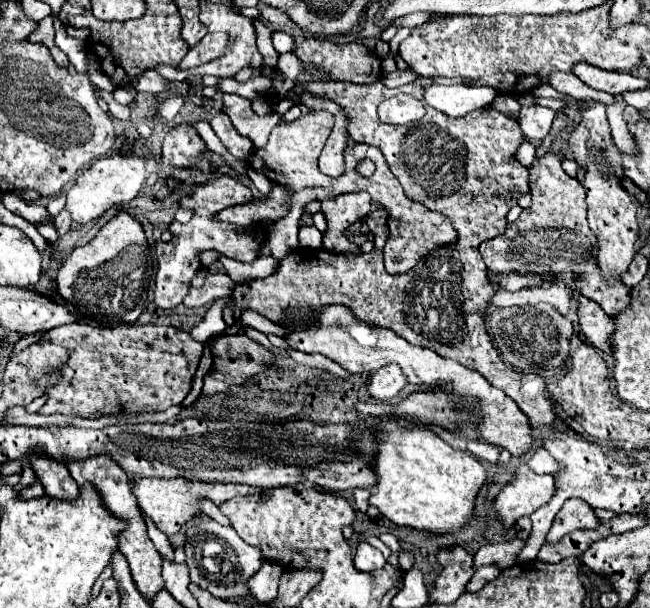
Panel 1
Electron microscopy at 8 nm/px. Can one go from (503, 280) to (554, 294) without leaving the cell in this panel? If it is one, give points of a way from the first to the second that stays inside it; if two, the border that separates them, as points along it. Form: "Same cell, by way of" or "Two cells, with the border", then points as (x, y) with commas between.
Two cells, with the border (498, 288), (501, 290), (519, 291), (520, 289), (526, 287), (537, 287), (543, 285), (547, 280)

